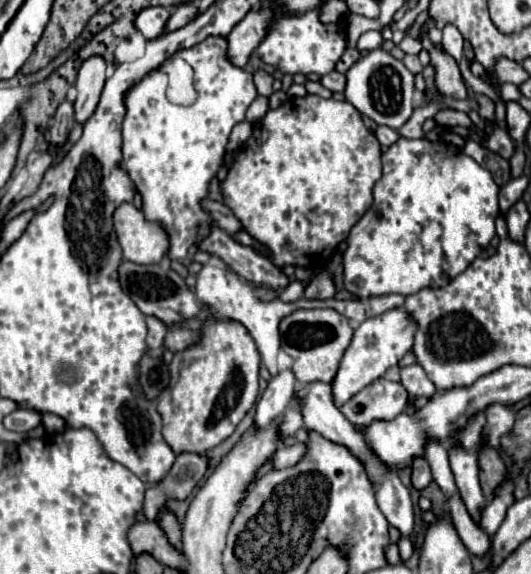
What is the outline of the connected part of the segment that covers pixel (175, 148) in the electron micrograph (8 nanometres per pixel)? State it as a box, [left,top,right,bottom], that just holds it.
[122,37,258,259]

